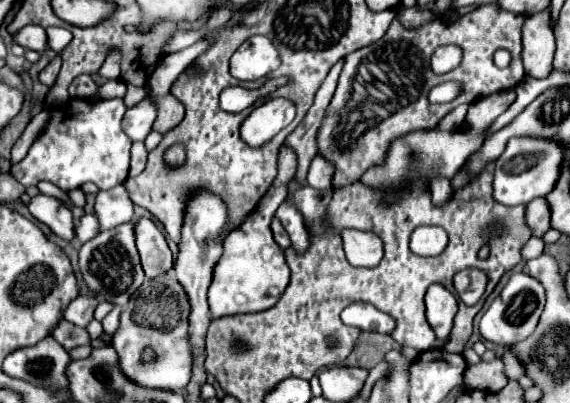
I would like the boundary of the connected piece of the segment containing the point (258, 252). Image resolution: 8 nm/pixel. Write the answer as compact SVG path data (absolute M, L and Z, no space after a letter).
M282 149L278 155L278 177L274 179L268 193L256 205L256 209L248 215L248 219L228 235L224 243L224 255L220 265L216 265L212 285L208 291L208 303L212 317L220 315L236 315L236 313L256 313L274 307L284 293L290 277L290 269L284 257L284 251L276 245L270 231L270 219L286 199L288 193L288 179L296 169L296 155L294 151Z

